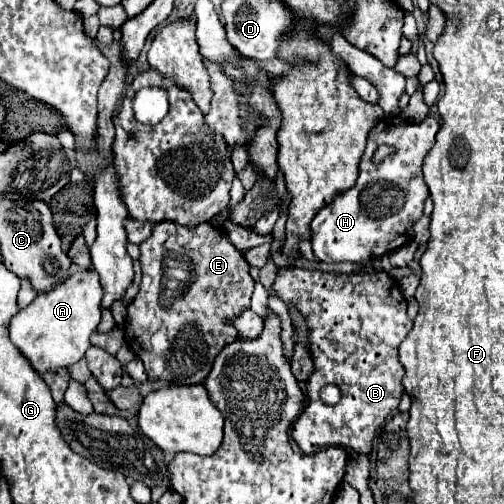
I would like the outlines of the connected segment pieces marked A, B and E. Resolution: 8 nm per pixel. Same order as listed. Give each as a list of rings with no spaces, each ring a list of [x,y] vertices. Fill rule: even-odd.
[[[77,272],[57,288],[37,294],[27,308],[19,310],[9,326],[11,342],[21,350],[21,354],[39,374],[75,364],[87,352],[89,338],[97,330],[97,324],[101,320],[101,298],[103,286],[97,272]]]
[[[289,266],[289,268],[279,268],[277,270],[277,278],[273,282],[273,292],[289,306],[293,304],[305,318],[305,324],[307,324],[307,330],[309,330],[309,350],[311,350],[311,356],[313,356],[313,376],[309,376],[307,380],[307,390],[305,390],[305,396],[307,396],[307,404],[301,412],[301,416],[291,424],[289,428],[289,436],[293,442],[297,442],[297,446],[305,452],[305,454],[315,454],[319,452],[321,448],[327,448],[327,446],[343,446],[343,448],[349,448],[357,454],[367,454],[371,450],[371,444],[373,444],[373,436],[375,432],[385,424],[387,416],[399,406],[399,400],[403,396],[403,386],[401,386],[401,378],[403,378],[403,366],[399,364],[399,358],[397,358],[397,348],[399,344],[405,340],[405,336],[409,334],[411,330],[411,320],[407,316],[407,300],[405,296],[401,294],[399,290],[399,284],[391,280],[391,276],[387,276],[385,272],[377,272],[375,268],[371,270],[361,270],[361,272],[353,272],[353,274],[329,274],[329,272],[321,272],[321,270],[307,270],[307,268],[295,268],[295,266]],[[327,384],[335,384],[339,390],[341,390],[341,400],[333,406],[325,404],[319,396],[319,392],[327,386]]]
[[[159,222],[153,226],[153,236],[139,244],[139,248],[143,276],[137,296],[127,306],[125,340],[135,356],[143,360],[149,380],[167,380],[169,384],[177,386],[203,384],[213,368],[217,352],[221,352],[225,344],[237,340],[237,330],[229,322],[251,306],[255,280],[249,276],[249,264],[229,242],[227,234],[213,228],[209,222],[203,222],[197,228],[183,228],[175,222]],[[159,330],[165,332],[169,342],[153,344],[153,334]]]

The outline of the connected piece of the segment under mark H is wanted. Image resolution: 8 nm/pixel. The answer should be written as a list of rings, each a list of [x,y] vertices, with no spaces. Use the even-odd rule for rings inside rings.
[[[385,116],[375,128],[371,128],[367,136],[367,148],[359,162],[359,178],[353,184],[353,188],[337,194],[325,208],[321,208],[315,218],[311,220],[311,246],[313,254],[321,262],[361,262],[361,260],[373,260],[383,254],[389,254],[403,244],[413,240],[413,222],[421,218],[423,214],[423,202],[429,196],[427,184],[423,182],[423,160],[427,152],[433,148],[435,134],[439,130],[439,120],[427,116],[421,122],[407,122],[401,116]],[[381,144],[395,146],[399,152],[393,156],[385,156],[379,164],[373,162],[375,150]]]

